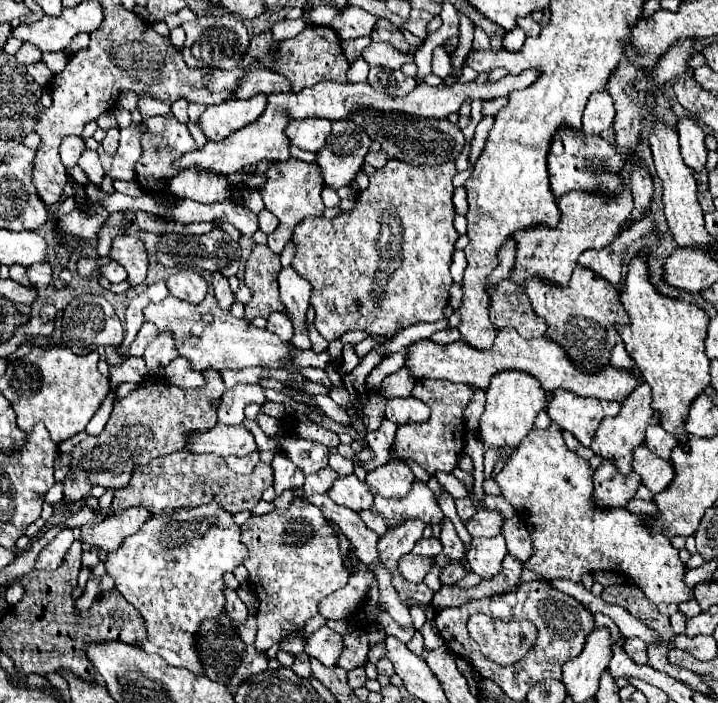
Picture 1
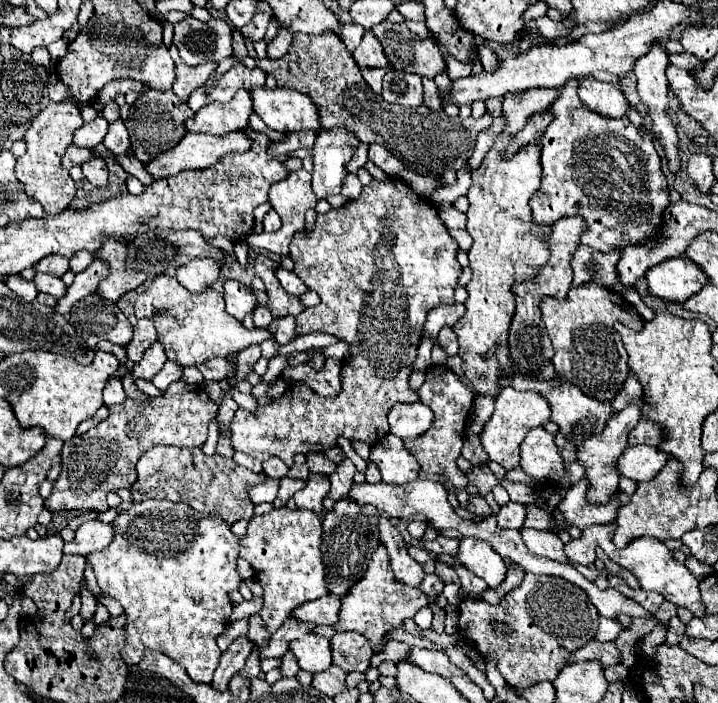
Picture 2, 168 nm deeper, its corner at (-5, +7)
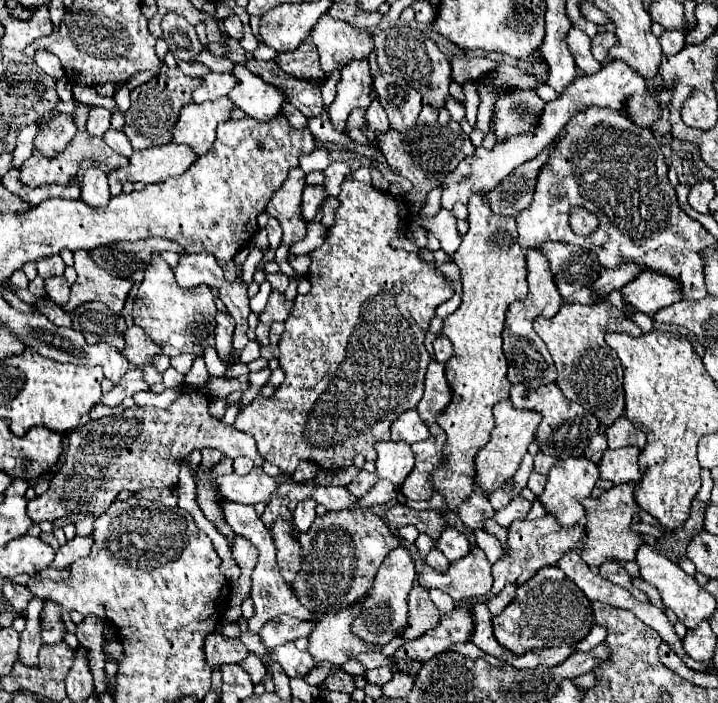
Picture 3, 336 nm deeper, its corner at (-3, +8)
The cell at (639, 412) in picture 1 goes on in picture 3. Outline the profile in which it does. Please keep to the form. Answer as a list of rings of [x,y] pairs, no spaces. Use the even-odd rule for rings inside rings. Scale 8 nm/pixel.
[[[577,455],[577,457],[569,457],[565,461],[559,461],[553,471],[547,477],[547,485],[543,495],[539,497],[541,503],[547,507],[549,513],[553,513],[561,525],[573,525],[579,523],[581,519],[585,519],[585,507],[581,507],[581,499],[591,497],[591,491],[595,487],[599,479],[599,465],[595,461],[591,461],[585,455]]]

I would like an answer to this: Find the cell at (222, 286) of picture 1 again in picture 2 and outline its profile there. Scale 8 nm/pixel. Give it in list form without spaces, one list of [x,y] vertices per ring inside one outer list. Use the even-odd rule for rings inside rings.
[[[235,280],[225,282],[223,298],[227,304],[227,312],[231,316],[235,316],[237,320],[243,320],[257,306],[257,298],[255,298],[253,290],[243,286],[241,282],[235,282]]]

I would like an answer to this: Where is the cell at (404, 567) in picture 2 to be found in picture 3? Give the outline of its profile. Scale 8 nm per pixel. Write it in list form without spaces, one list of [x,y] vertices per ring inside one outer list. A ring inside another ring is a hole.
[[[397,547],[393,549],[387,557],[385,563],[379,567],[377,575],[375,575],[375,583],[369,591],[369,597],[363,603],[361,615],[355,619],[353,623],[353,633],[357,633],[361,639],[365,639],[367,643],[379,643],[379,645],[387,645],[397,629],[405,627],[407,623],[407,595],[415,585],[415,565],[407,553],[405,547]]]

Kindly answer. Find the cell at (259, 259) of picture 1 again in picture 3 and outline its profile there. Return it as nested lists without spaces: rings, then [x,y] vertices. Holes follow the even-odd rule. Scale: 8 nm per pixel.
[[[271,291],[267,307],[259,315],[259,321],[265,323],[265,325],[271,325],[273,321],[285,321],[289,317],[291,309],[293,309],[293,301],[285,299],[285,295],[279,293],[279,291]]]

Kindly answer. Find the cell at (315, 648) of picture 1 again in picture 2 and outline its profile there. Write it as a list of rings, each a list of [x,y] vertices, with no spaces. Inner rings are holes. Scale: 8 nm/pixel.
[[[305,634],[291,642],[289,650],[297,658],[297,664],[301,670],[317,674],[331,666],[331,648],[327,638],[319,638],[315,634]]]

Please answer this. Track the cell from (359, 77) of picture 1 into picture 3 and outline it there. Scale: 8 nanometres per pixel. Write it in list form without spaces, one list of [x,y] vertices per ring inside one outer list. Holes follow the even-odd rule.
[[[371,85],[371,91],[373,91],[373,101],[371,101],[371,105],[367,107],[367,115],[365,115],[367,127],[363,129],[363,133],[369,137],[369,141],[373,143],[373,147],[377,147],[377,145],[375,145],[375,133],[371,133],[371,131],[381,131],[381,133],[385,133],[385,131],[389,129],[389,121],[387,121],[387,115],[385,115],[385,111],[383,111],[381,103],[379,103],[379,97],[377,97],[377,91],[375,91],[373,85]]]

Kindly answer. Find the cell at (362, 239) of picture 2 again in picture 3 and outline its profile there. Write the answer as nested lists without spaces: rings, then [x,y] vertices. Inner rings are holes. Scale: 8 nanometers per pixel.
[[[347,181],[341,185],[341,193],[339,193],[339,209],[335,213],[335,225],[329,229],[327,233],[327,239],[325,243],[311,251],[309,257],[311,257],[311,265],[309,265],[309,273],[307,273],[307,279],[311,283],[311,291],[307,295],[299,295],[295,299],[295,307],[289,315],[289,319],[285,319],[285,331],[279,339],[279,349],[281,349],[281,355],[279,355],[279,365],[281,369],[285,371],[285,381],[281,383],[281,387],[277,389],[275,395],[271,397],[255,397],[249,405],[245,405],[237,419],[235,419],[235,427],[247,435],[251,435],[255,441],[257,441],[257,449],[259,449],[259,455],[277,465],[283,473],[291,475],[297,467],[299,461],[313,461],[315,465],[319,465],[321,469],[341,469],[341,467],[351,467],[353,465],[353,457],[355,455],[363,455],[367,461],[375,461],[375,443],[377,441],[389,441],[389,425],[393,423],[393,419],[397,415],[401,415],[403,411],[407,409],[415,409],[417,403],[421,401],[423,397],[423,381],[425,381],[425,369],[431,361],[423,341],[425,341],[425,335],[427,335],[427,329],[429,329],[429,321],[431,317],[435,315],[435,307],[441,305],[443,301],[451,299],[453,297],[453,285],[451,285],[451,279],[447,279],[433,263],[427,263],[423,261],[417,253],[409,253],[405,249],[395,249],[391,245],[391,241],[395,239],[401,239],[399,231],[401,227],[407,225],[407,217],[409,217],[409,205],[405,199],[397,197],[397,195],[391,195],[389,191],[381,191],[373,185],[367,185],[367,183],[359,183],[359,181]]]

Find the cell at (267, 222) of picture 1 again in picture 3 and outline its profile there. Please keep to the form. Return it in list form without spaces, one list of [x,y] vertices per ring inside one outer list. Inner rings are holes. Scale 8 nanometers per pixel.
[[[269,219],[269,223],[267,223],[265,229],[267,229],[267,235],[269,235],[269,247],[277,249],[279,243],[281,243],[281,235],[283,235],[281,225],[277,223],[277,219]]]

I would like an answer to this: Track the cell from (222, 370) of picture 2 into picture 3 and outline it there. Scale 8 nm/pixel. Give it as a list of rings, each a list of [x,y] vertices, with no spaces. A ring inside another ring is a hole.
[[[197,357],[197,359],[193,361],[191,371],[185,375],[185,383],[191,385],[191,387],[201,389],[201,387],[205,387],[205,381],[207,381],[207,379],[209,379],[209,371],[207,371],[207,367],[205,367],[205,359],[203,359],[203,357]]]

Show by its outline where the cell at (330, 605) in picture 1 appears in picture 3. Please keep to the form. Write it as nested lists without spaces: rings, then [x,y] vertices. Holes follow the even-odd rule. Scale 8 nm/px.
[[[279,615],[277,619],[271,619],[263,625],[259,631],[265,647],[273,649],[277,645],[283,645],[287,641],[295,641],[299,637],[309,637],[309,631],[313,631],[317,623],[305,623],[301,619],[293,619],[289,615]]]

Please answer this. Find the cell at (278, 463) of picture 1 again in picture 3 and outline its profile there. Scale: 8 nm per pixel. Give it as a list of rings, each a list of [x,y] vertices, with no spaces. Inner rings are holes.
[[[273,495],[265,507],[265,515],[261,515],[263,523],[269,527],[277,517],[283,517],[285,521],[293,523],[293,515],[287,505],[289,505],[289,499],[285,499],[285,495]]]

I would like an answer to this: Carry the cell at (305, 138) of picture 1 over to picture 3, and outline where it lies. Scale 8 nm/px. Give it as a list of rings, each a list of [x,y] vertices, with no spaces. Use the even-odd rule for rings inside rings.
[[[243,63],[235,65],[233,75],[239,79],[239,83],[229,93],[235,107],[257,121],[269,121],[281,115],[281,107],[287,101],[287,93],[281,87],[265,83]]]

